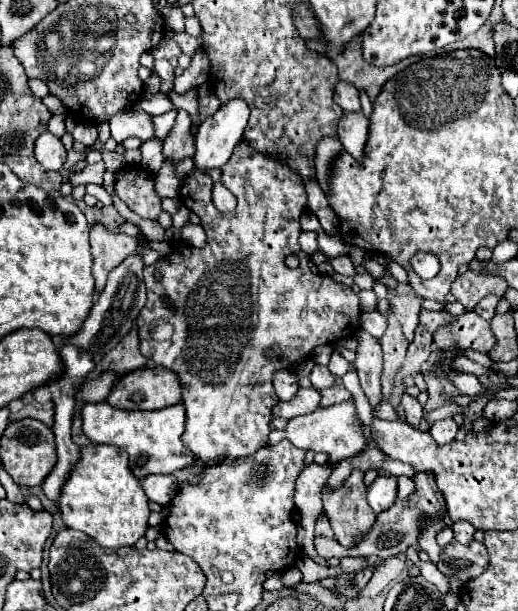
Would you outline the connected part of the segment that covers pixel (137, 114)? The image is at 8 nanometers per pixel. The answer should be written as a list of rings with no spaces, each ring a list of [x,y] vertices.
[[[136,106],[127,107],[122,112],[118,112],[110,120],[110,130],[112,130],[112,138],[116,142],[122,142],[130,136],[138,136],[142,142],[154,138],[152,116]]]

